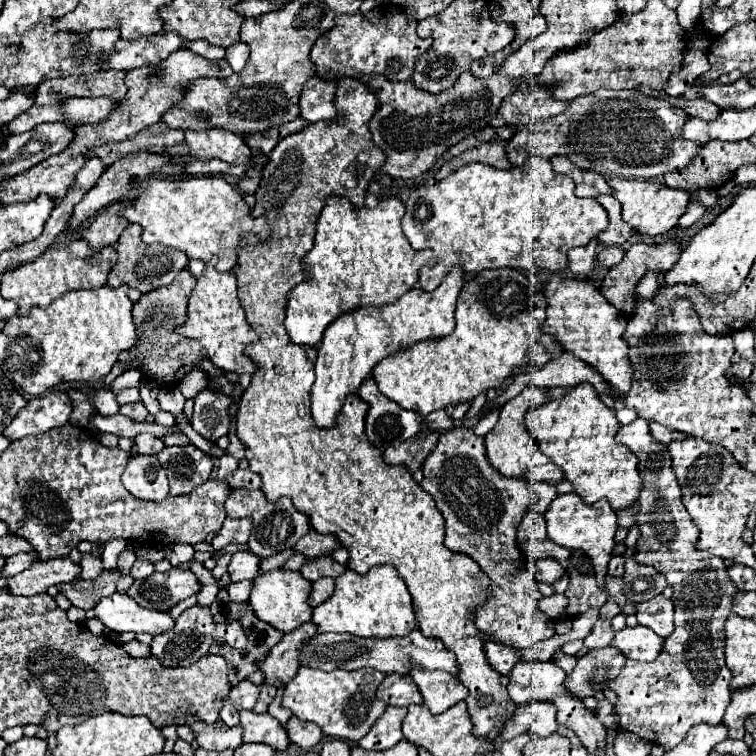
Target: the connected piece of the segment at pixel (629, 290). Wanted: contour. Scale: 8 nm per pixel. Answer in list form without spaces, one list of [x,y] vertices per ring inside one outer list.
[[[667,240],[667,242],[661,242],[661,244],[631,244],[625,252],[625,258],[609,268],[609,272],[605,274],[603,278],[603,284],[601,284],[601,292],[605,294],[605,298],[619,310],[623,312],[625,316],[633,316],[637,306],[643,302],[639,296],[637,296],[637,284],[641,282],[641,278],[647,274],[647,272],[659,272],[659,274],[665,274],[667,270],[673,268],[673,264],[679,260],[683,252],[683,244],[681,242],[673,242],[673,240]]]

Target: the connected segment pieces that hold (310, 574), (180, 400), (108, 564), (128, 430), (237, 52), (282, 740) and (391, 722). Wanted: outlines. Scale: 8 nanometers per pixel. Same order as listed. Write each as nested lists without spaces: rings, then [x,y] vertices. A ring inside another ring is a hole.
[[[323,554],[321,558],[311,558],[311,560],[307,560],[307,562],[301,566],[301,574],[303,574],[307,580],[311,580],[311,582],[315,582],[315,580],[319,580],[319,578],[323,578],[323,576],[337,578],[337,576],[341,576],[345,570],[347,570],[347,568],[341,566],[339,562],[335,562],[331,554]]]
[[[161,388],[159,390],[159,406],[161,406],[161,410],[167,410],[173,416],[177,416],[183,410],[183,404],[185,404],[185,398],[177,388]]]
[[[117,538],[104,544],[101,560],[105,570],[113,570],[117,567],[117,559],[122,551],[126,548],[126,540]]]
[[[97,414],[91,420],[91,424],[99,432],[111,432],[111,434],[117,434],[117,436],[123,436],[123,438],[135,438],[141,432],[149,432],[149,434],[159,436],[159,438],[163,438],[167,434],[183,434],[177,424],[173,424],[173,426],[161,426],[157,422],[133,422],[131,418],[125,418],[121,414],[107,416],[107,418]]]
[[[239,40],[239,42],[235,42],[233,46],[229,46],[225,50],[225,58],[231,62],[233,72],[239,72],[247,64],[247,60],[249,60],[249,46]]]
[[[241,710],[241,728],[243,728],[243,742],[263,742],[277,750],[285,750],[289,746],[287,732],[271,714],[257,714],[251,710]]]
[[[387,706],[385,714],[369,728],[369,734],[361,738],[359,746],[365,750],[389,750],[395,746],[401,738],[401,724],[405,718],[407,708],[397,708],[397,706]]]

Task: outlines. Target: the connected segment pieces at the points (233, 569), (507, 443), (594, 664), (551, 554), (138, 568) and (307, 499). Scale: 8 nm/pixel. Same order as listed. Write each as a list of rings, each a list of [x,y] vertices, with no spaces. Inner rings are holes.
[[[235,552],[229,562],[229,576],[233,582],[253,580],[259,574],[259,558],[253,552]]]
[[[527,386],[519,396],[511,398],[503,408],[501,408],[501,416],[499,416],[499,422],[495,424],[495,428],[485,436],[485,444],[487,444],[487,458],[489,458],[489,464],[505,478],[525,478],[525,474],[535,468],[535,466],[543,466],[543,464],[549,464],[551,458],[545,456],[539,446],[537,446],[537,440],[533,438],[531,432],[527,432],[527,426],[525,426],[525,414],[547,402],[547,396],[545,396],[545,390],[543,388],[537,388],[537,386]]]
[[[615,646],[589,650],[577,660],[575,670],[565,678],[565,688],[577,696],[593,696],[599,690],[605,690],[607,684],[617,678],[623,670],[627,658]]]
[[[533,540],[533,542],[523,542],[525,546],[519,546],[521,552],[525,552],[527,556],[539,560],[539,558],[555,558],[559,562],[565,562],[563,566],[567,568],[567,560],[571,556],[571,550],[565,550],[561,546],[557,546],[555,542],[549,542],[549,540]]]
[[[137,560],[137,562],[133,564],[133,568],[131,568],[131,576],[133,576],[133,578],[145,580],[145,578],[149,578],[151,574],[153,574],[153,564],[147,562],[147,560]]]
[[[343,78],[337,86],[337,98],[341,98],[341,112],[337,118],[329,122],[307,124],[301,132],[295,132],[283,138],[273,152],[269,154],[269,162],[263,168],[261,184],[255,192],[255,206],[251,214],[255,218],[263,216],[269,222],[271,234],[265,242],[261,242],[255,234],[241,234],[241,246],[237,248],[237,292],[241,306],[245,308],[249,326],[257,332],[259,340],[245,348],[245,354],[253,360],[255,372],[247,390],[243,390],[239,410],[237,410],[237,436],[245,446],[245,458],[249,460],[249,468],[261,476],[261,490],[265,496],[275,502],[281,496],[289,496],[295,508],[311,518],[311,526],[321,534],[335,534],[337,540],[349,550],[349,568],[357,574],[367,574],[369,568],[391,564],[397,568],[399,576],[405,580],[413,604],[419,628],[425,636],[439,638],[449,650],[455,652],[459,664],[459,680],[469,690],[469,716],[473,722],[473,734],[497,738],[503,722],[509,714],[515,712],[515,702],[507,694],[507,676],[497,674],[489,668],[483,642],[479,638],[479,630],[471,620],[473,606],[479,606],[489,592],[489,578],[479,564],[465,554],[449,552],[443,544],[445,520],[437,510],[433,498],[423,492],[423,488],[413,480],[411,472],[405,470],[403,464],[387,464],[383,454],[367,440],[365,436],[365,414],[367,402],[357,398],[357,394],[349,394],[345,398],[345,406],[341,414],[337,414],[337,422],[331,430],[323,430],[313,422],[311,414],[311,386],[313,386],[313,364],[317,358],[315,346],[301,346],[287,338],[287,330],[283,324],[283,302],[287,292],[305,280],[301,274],[301,258],[313,248],[315,224],[325,200],[333,194],[349,198],[357,208],[363,206],[367,184],[373,174],[385,162],[383,152],[373,144],[369,132],[369,120],[377,110],[377,98],[353,78]]]

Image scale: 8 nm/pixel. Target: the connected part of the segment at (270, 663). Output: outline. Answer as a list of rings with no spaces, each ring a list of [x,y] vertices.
[[[313,622],[301,624],[297,630],[285,634],[285,638],[267,654],[265,662],[261,664],[265,682],[273,686],[277,686],[279,682],[287,684],[299,668],[299,652],[303,644],[309,642],[309,638],[313,638],[315,634],[319,634],[319,630],[317,626],[313,626]]]

